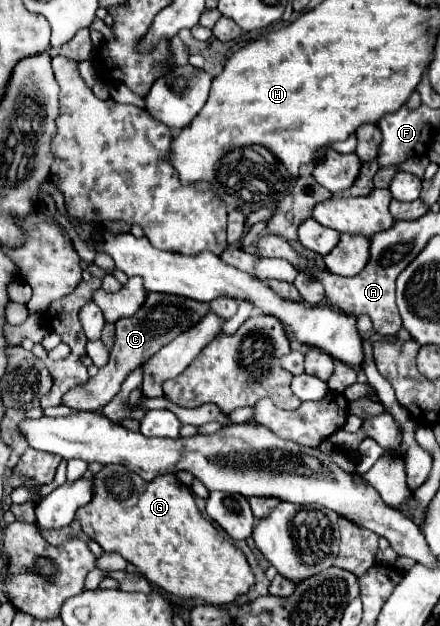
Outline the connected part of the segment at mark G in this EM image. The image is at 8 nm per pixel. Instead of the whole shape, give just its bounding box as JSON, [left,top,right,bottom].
[77,465,255,605]

